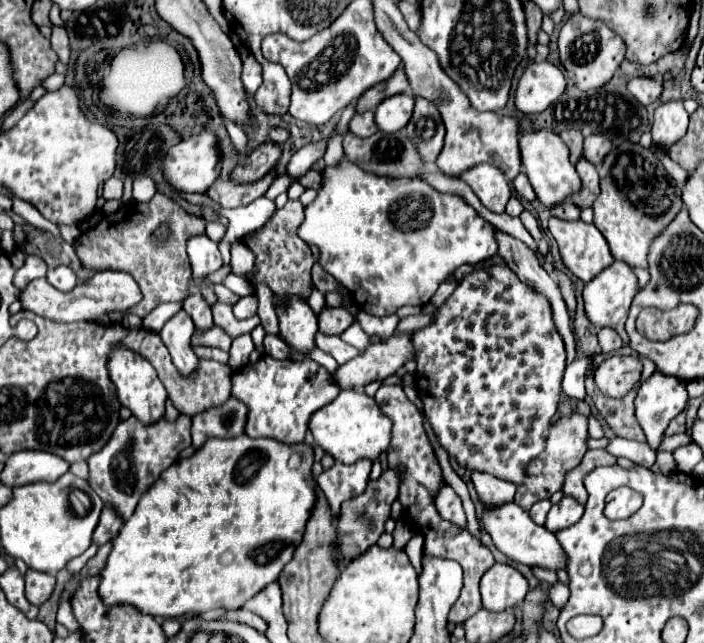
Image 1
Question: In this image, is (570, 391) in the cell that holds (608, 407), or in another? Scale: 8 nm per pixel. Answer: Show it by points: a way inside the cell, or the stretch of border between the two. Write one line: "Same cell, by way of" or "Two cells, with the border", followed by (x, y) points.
Two cells, with the border (587, 398), (586, 386), (584, 381), (586, 378), (587, 368), (590, 366), (590, 356)

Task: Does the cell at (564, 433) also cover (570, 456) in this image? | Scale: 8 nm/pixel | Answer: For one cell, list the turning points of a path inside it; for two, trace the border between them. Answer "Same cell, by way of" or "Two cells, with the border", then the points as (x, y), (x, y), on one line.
Same cell, by way of (569, 445)

